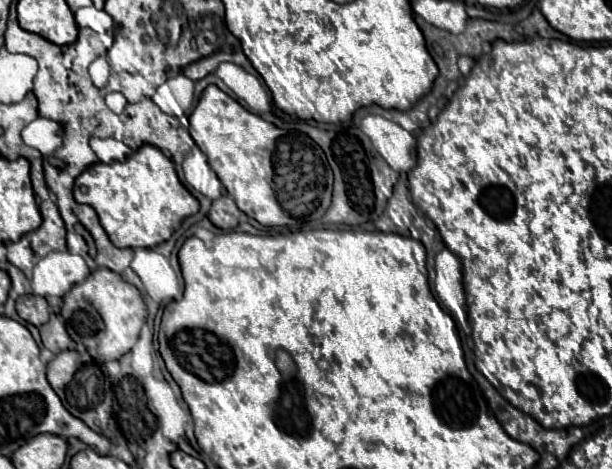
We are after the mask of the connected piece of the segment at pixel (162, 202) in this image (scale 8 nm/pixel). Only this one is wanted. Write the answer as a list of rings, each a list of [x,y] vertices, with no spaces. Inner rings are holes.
[[[142,145],[124,161],[94,163],[74,179],[74,199],[90,205],[116,247],[156,247],[172,237],[184,217],[198,211],[198,199],[180,183],[174,163],[154,145]]]

